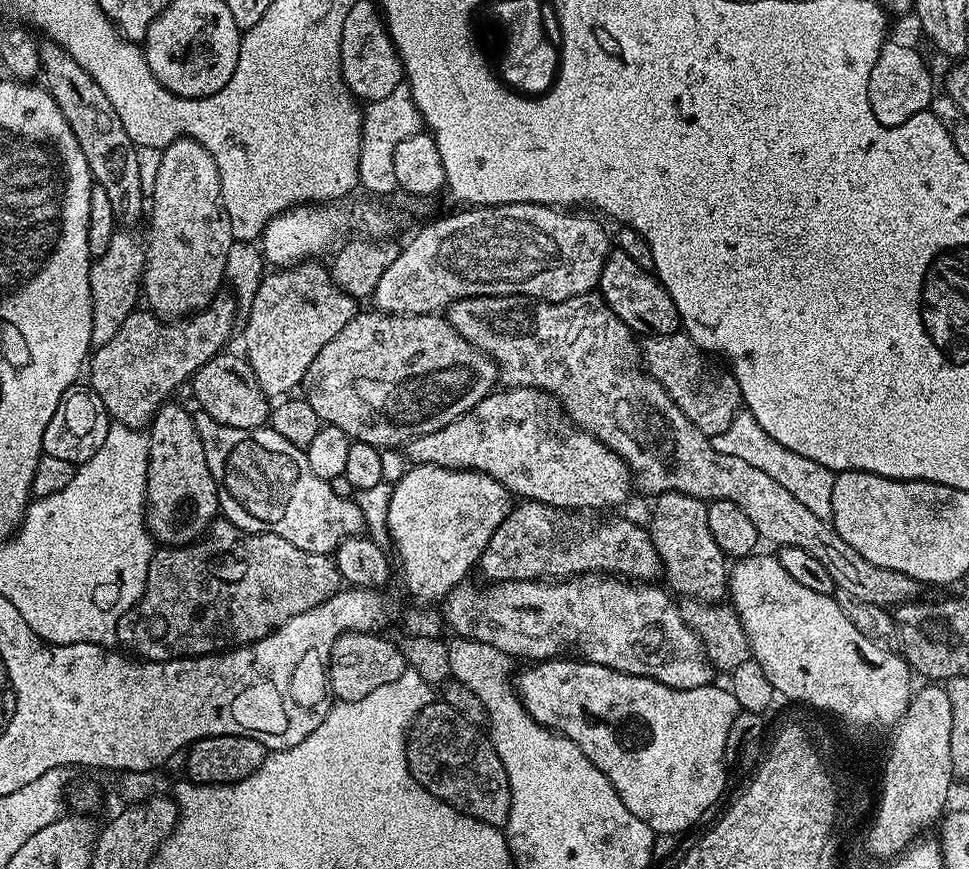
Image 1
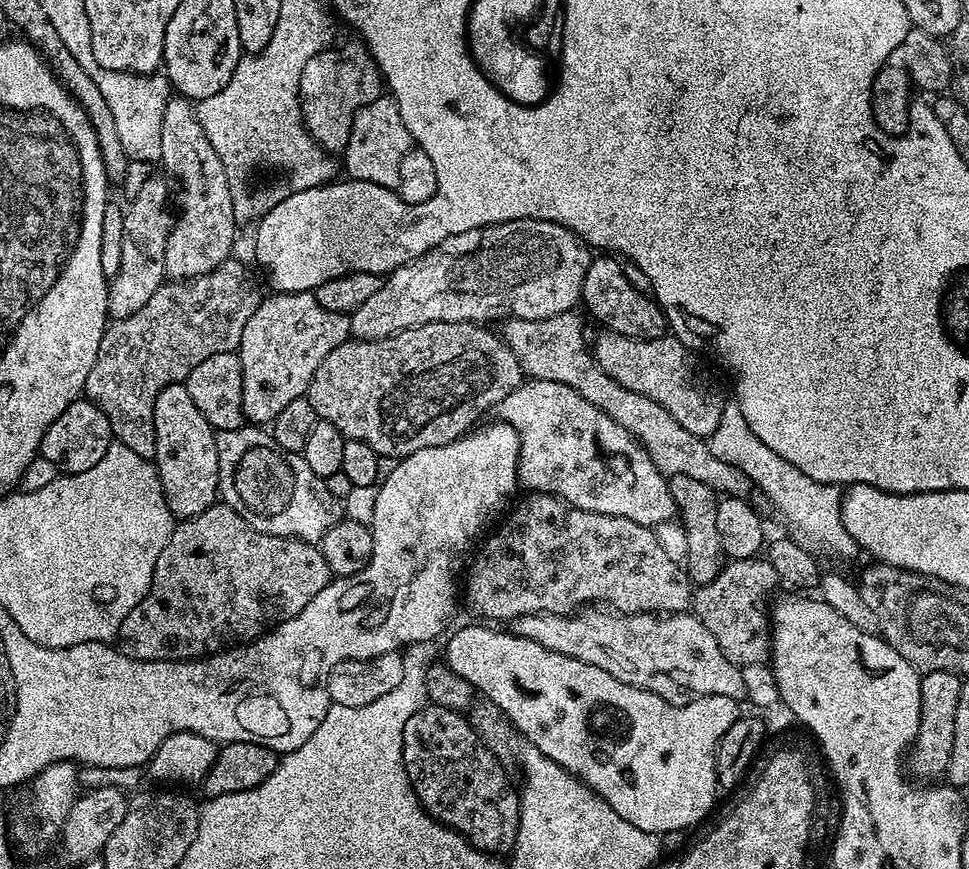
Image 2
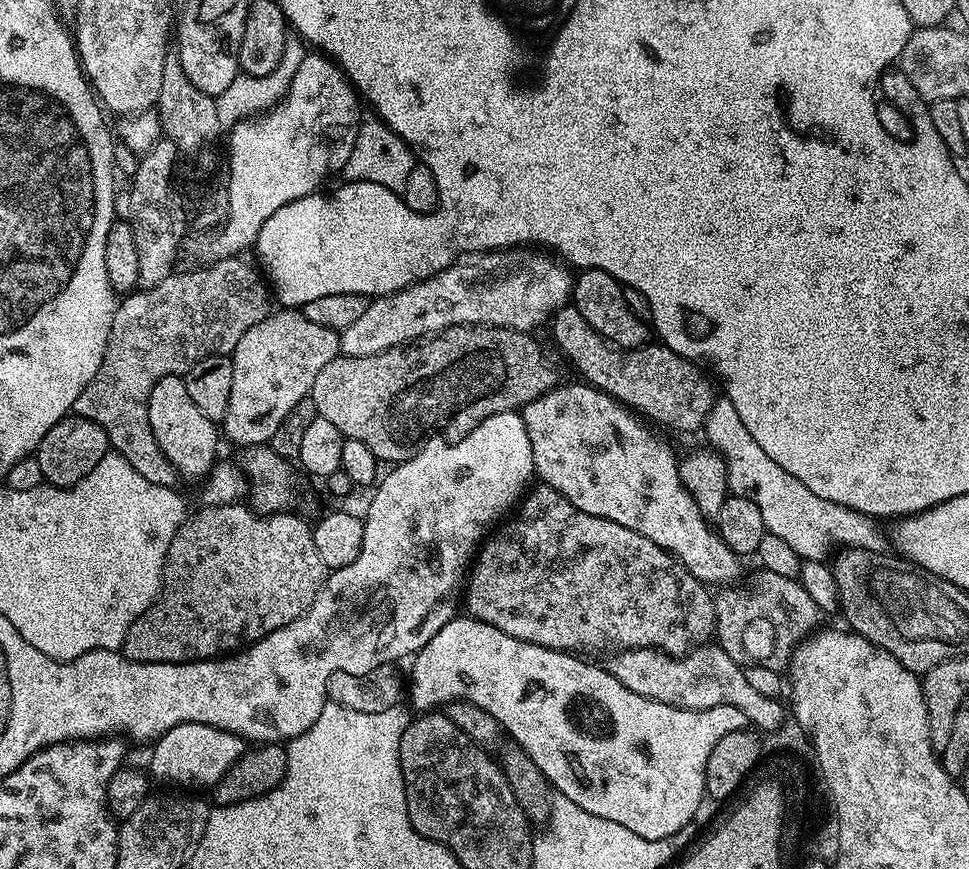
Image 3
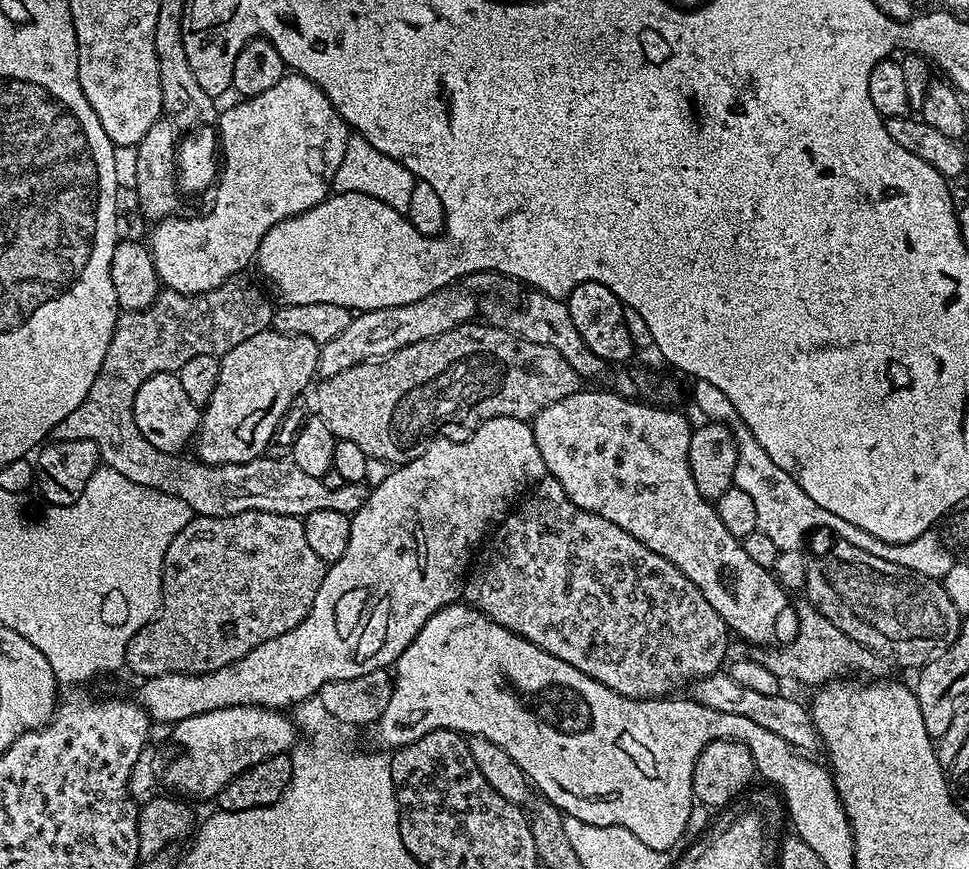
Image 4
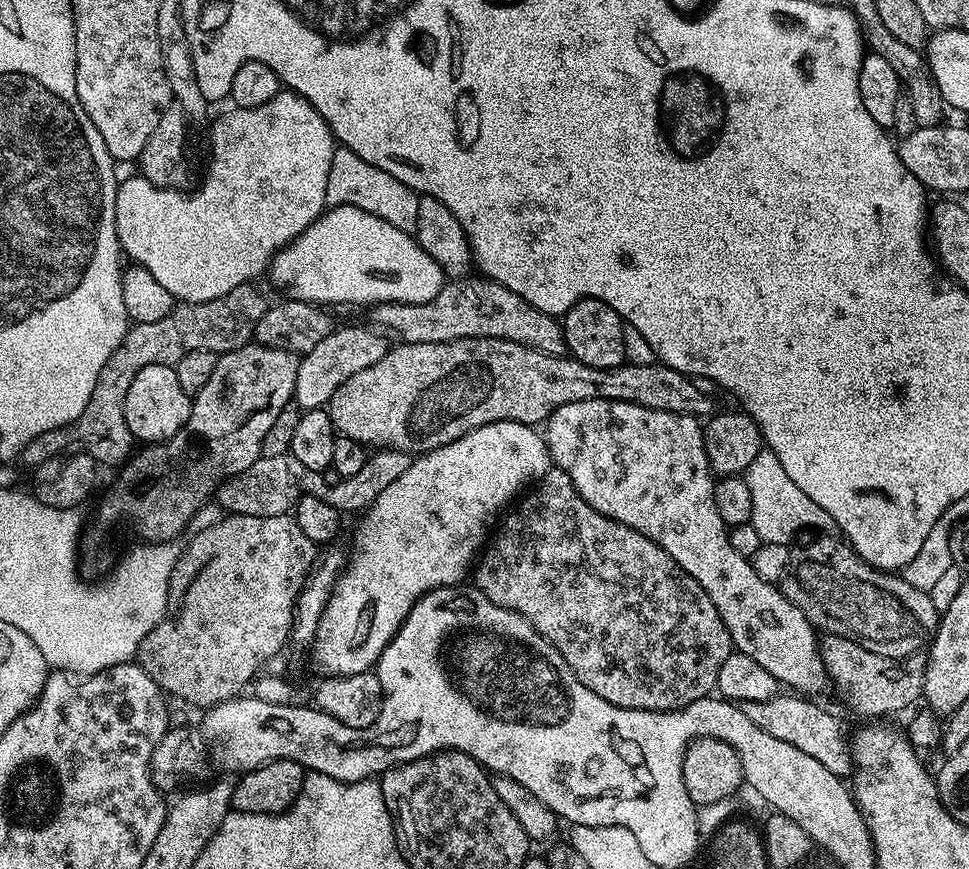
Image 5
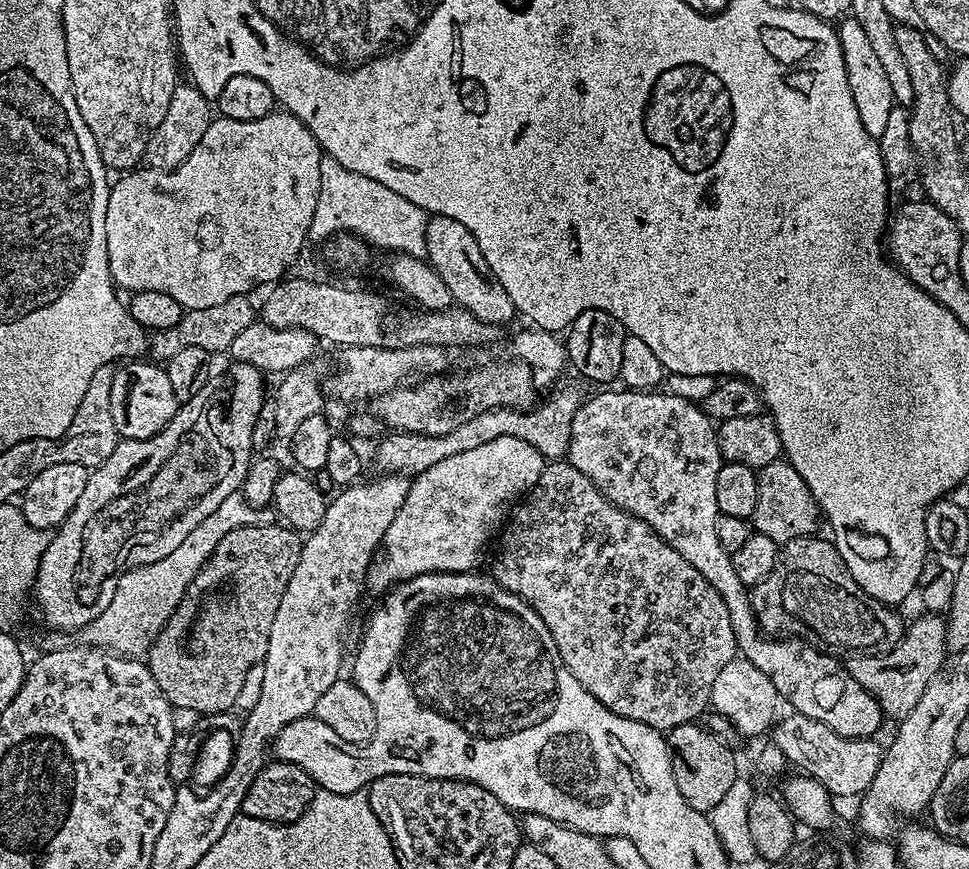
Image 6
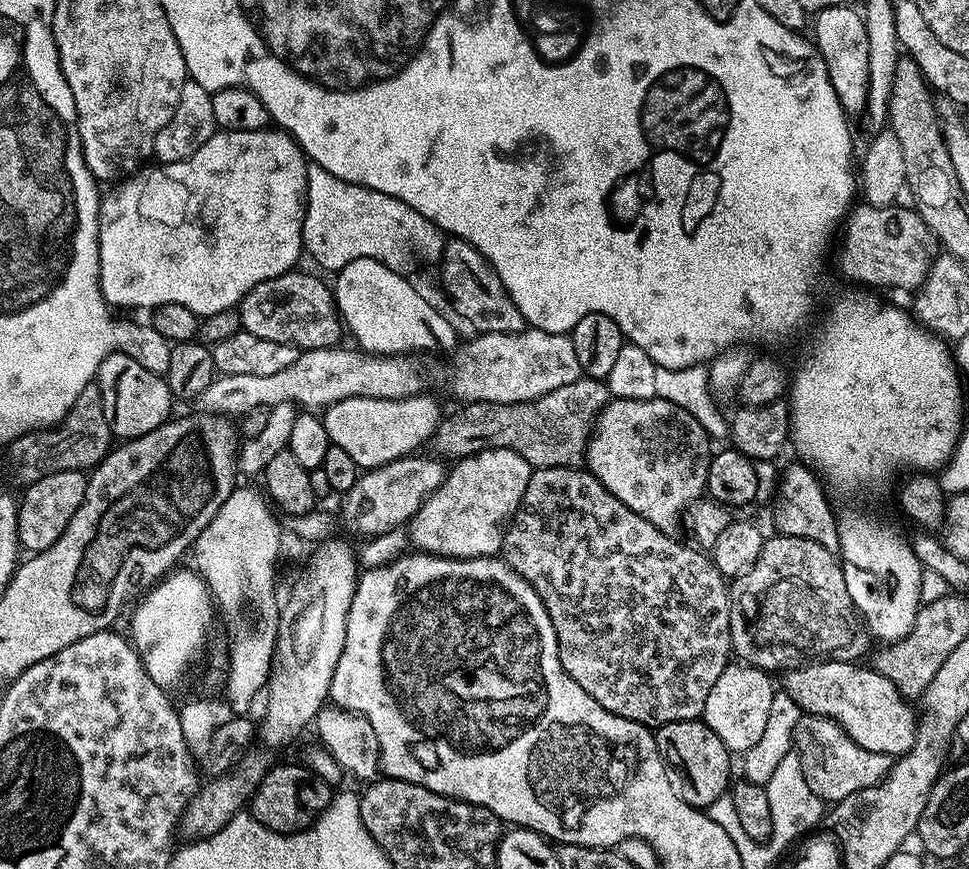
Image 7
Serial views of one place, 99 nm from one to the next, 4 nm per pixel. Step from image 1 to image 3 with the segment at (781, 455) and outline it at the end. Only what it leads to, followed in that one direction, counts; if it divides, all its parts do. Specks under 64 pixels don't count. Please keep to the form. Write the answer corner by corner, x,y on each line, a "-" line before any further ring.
720,396
713,401
705,420
704,434
712,450
723,456
727,463
729,491
735,496
750,498
761,511
765,531
784,539
801,559
825,561
837,548
856,548
881,554
888,550
889,537
874,526
873,519
819,497
770,458
746,430
728,397

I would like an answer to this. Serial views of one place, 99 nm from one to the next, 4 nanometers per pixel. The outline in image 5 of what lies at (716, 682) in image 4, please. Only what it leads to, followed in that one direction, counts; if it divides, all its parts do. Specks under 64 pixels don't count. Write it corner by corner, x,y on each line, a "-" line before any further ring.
778,694
766,704
755,705
750,715
754,723
770,734
770,738
788,742
794,746
794,750
802,750
802,754
810,754
810,758
818,758
818,762
822,762
822,766
826,766
832,776
851,777
854,772
854,749
848,745
839,722
816,704
819,703
798,694

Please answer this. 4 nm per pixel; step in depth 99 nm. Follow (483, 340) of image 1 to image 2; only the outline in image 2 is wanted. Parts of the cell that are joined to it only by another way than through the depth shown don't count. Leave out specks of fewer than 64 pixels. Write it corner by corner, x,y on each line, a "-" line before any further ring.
576,310
563,312
545,320
523,320
513,316
503,321
502,338
510,346
510,350
514,350
521,373
527,374
533,380
562,382
578,390
578,394
582,394
586,402
594,402
598,410
614,418
618,426
625,428
644,447
646,454
650,454
654,466
658,466
663,476
686,474
686,478
698,478
698,482
706,482
706,486
710,486
718,494
747,497
747,492
753,491
754,484
742,470
719,461
701,437
690,434
690,430
674,422
670,410
658,406
658,402
634,390
626,390
626,386
614,382
610,374
600,369
592,355
589,337
584,337
584,320
578,313

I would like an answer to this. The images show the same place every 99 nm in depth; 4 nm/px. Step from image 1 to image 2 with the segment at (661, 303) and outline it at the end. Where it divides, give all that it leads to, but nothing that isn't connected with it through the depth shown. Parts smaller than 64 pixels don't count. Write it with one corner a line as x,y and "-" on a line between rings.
612,254
597,255
586,270
586,282
582,282
582,304
609,332
617,332
635,340
653,340
669,331
668,319
660,305
647,291
632,285
625,265

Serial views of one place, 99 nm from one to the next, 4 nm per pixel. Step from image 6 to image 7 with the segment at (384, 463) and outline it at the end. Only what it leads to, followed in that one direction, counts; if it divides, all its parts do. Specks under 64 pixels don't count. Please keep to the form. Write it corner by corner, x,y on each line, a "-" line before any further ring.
581,375
579,380
570,382
570,386
558,386
558,390
550,390
550,394
526,402
468,402
453,416
445,415
441,419
430,448
440,458
463,458
491,448
509,448
522,454
533,469
580,468
588,455
588,439
596,427
596,419
609,399
605,381

